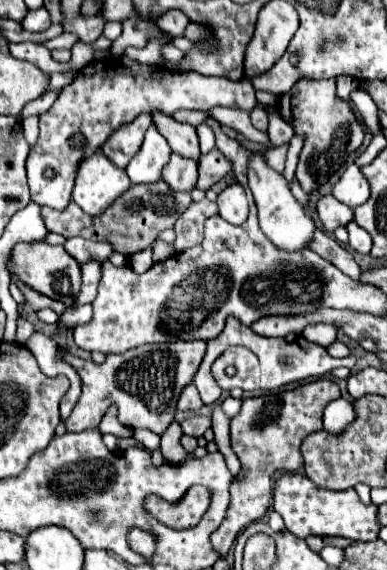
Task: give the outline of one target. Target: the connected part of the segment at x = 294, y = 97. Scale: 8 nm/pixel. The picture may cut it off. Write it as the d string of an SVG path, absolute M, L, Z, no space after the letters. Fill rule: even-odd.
M300 80L290 90L290 108L280 108L282 118L294 126L296 134L304 134L306 142L300 152L296 176L302 188L310 194L330 180L342 168L346 158L360 148L364 128L356 120L348 102L336 100L336 80Z

